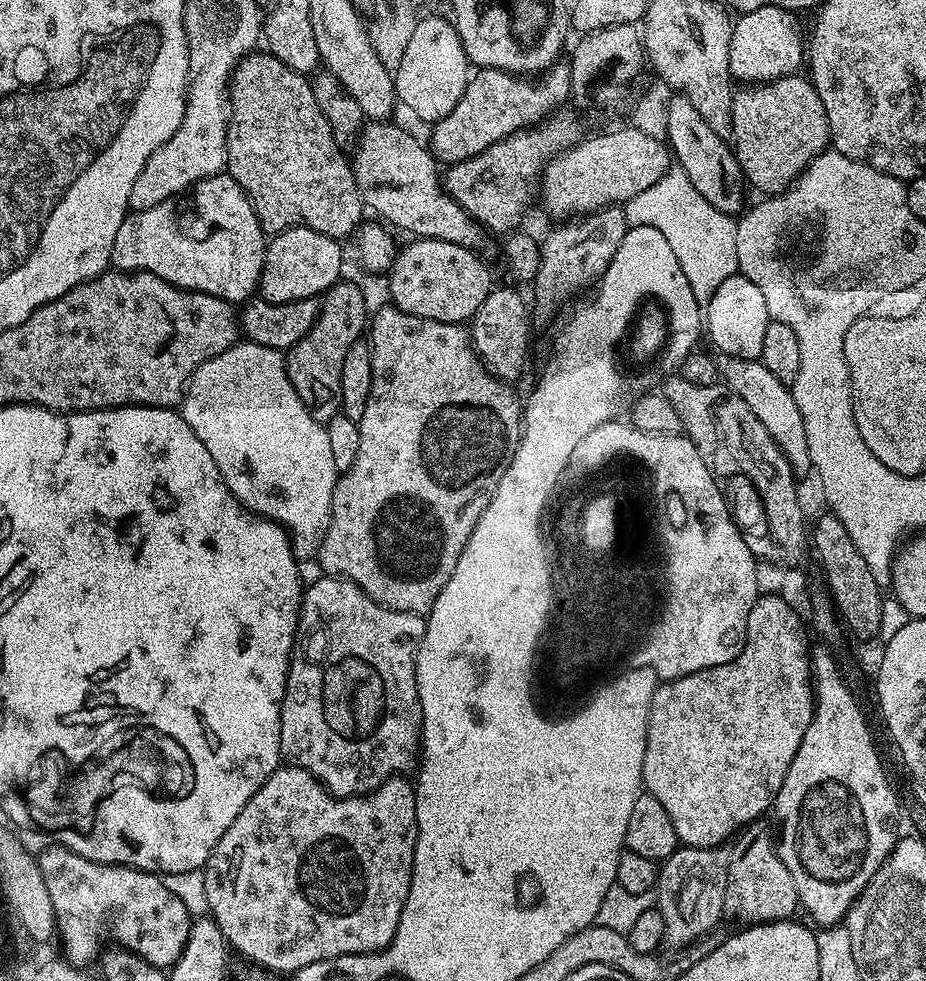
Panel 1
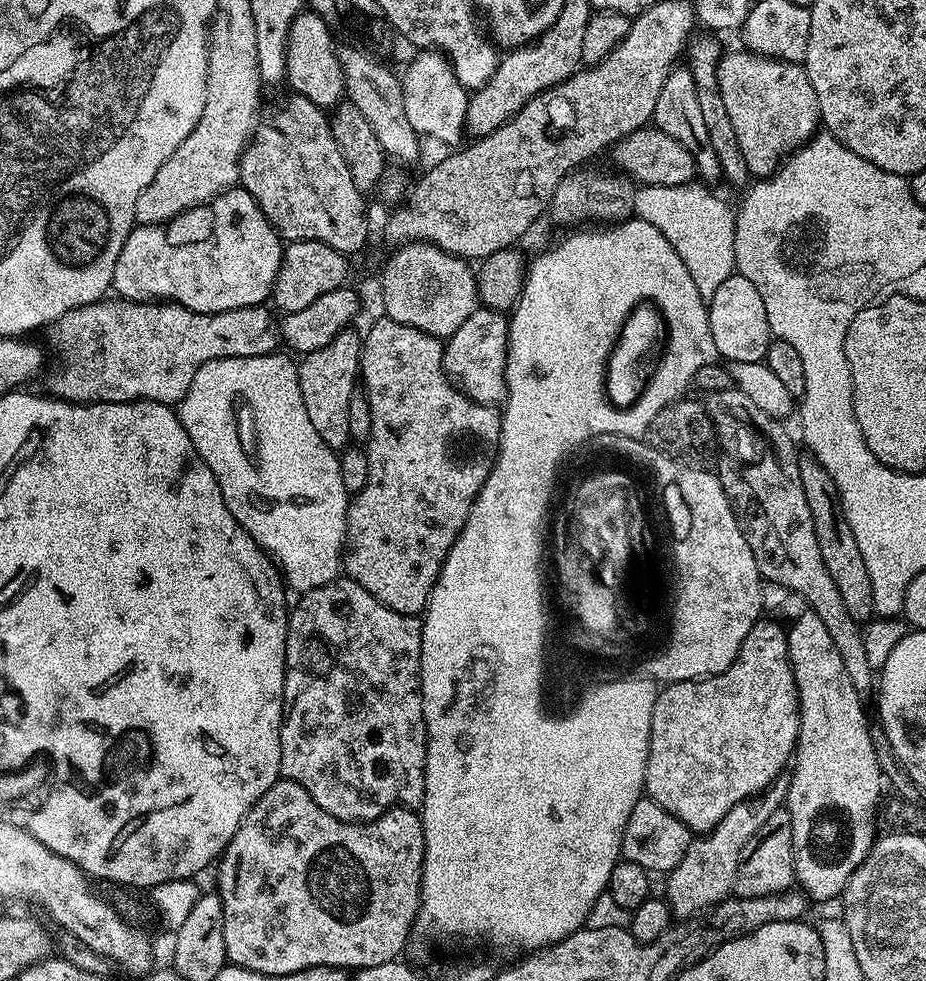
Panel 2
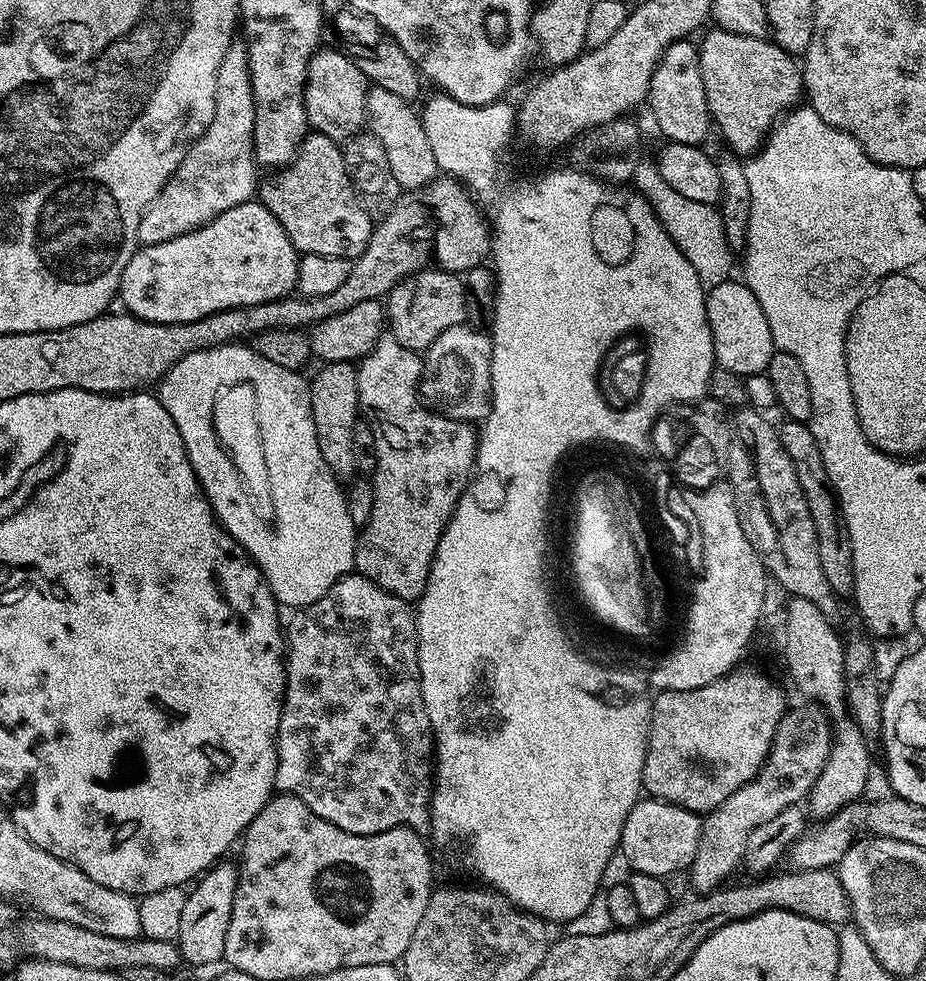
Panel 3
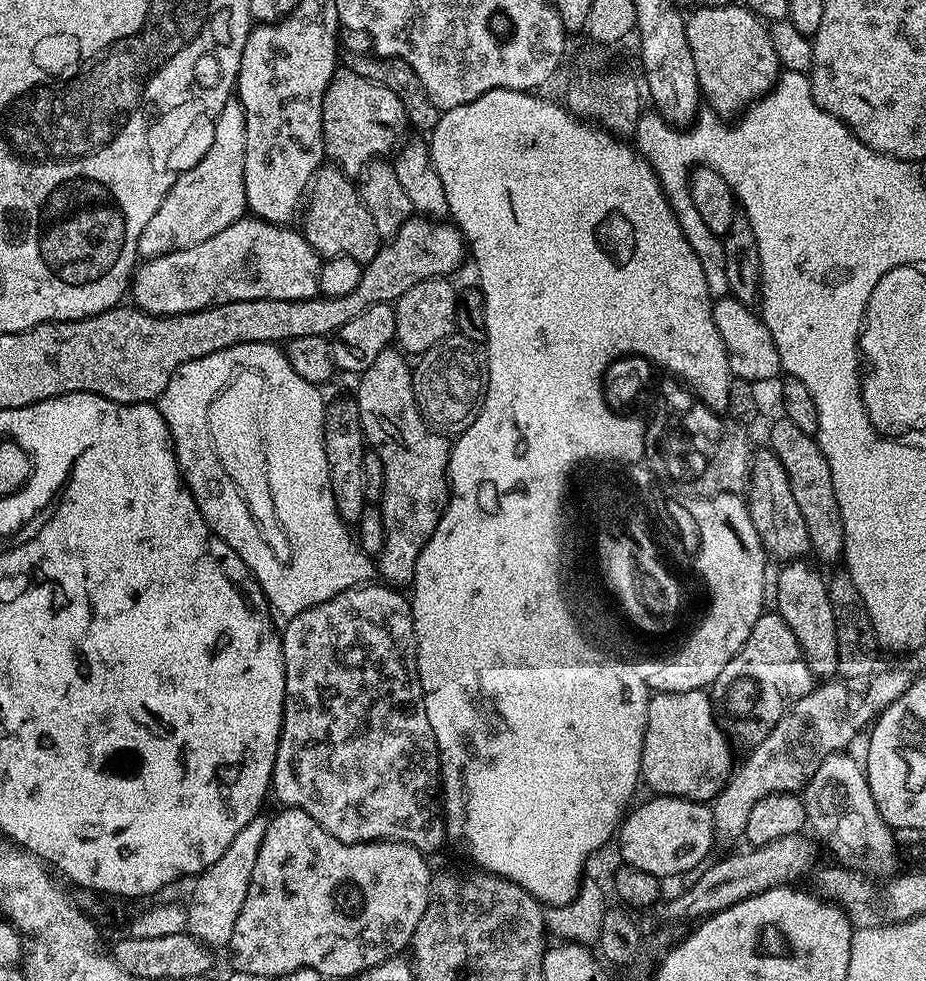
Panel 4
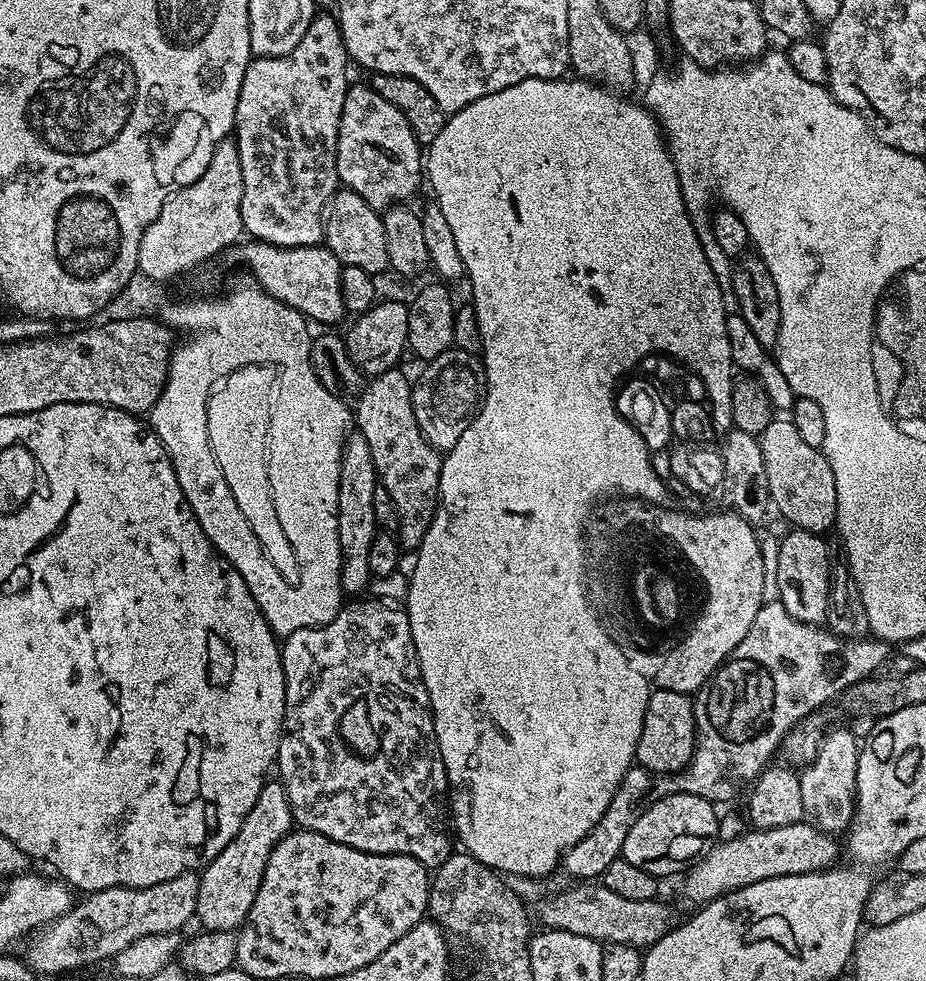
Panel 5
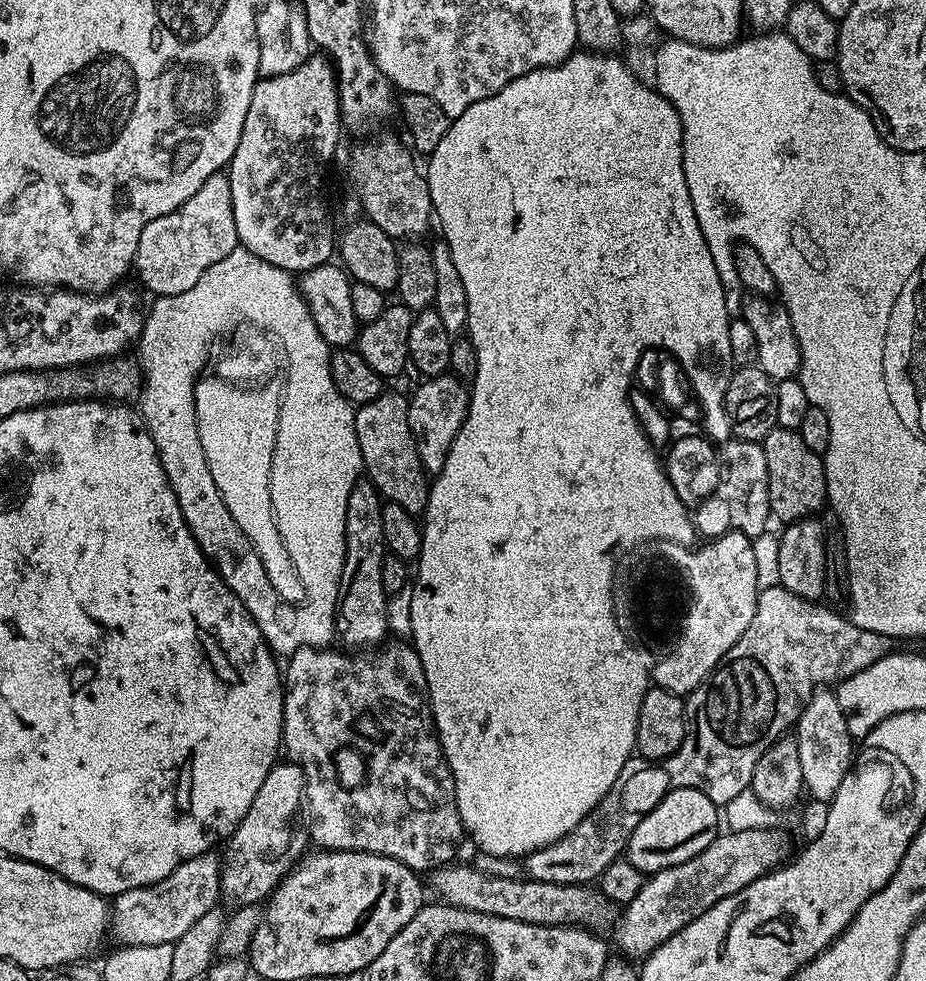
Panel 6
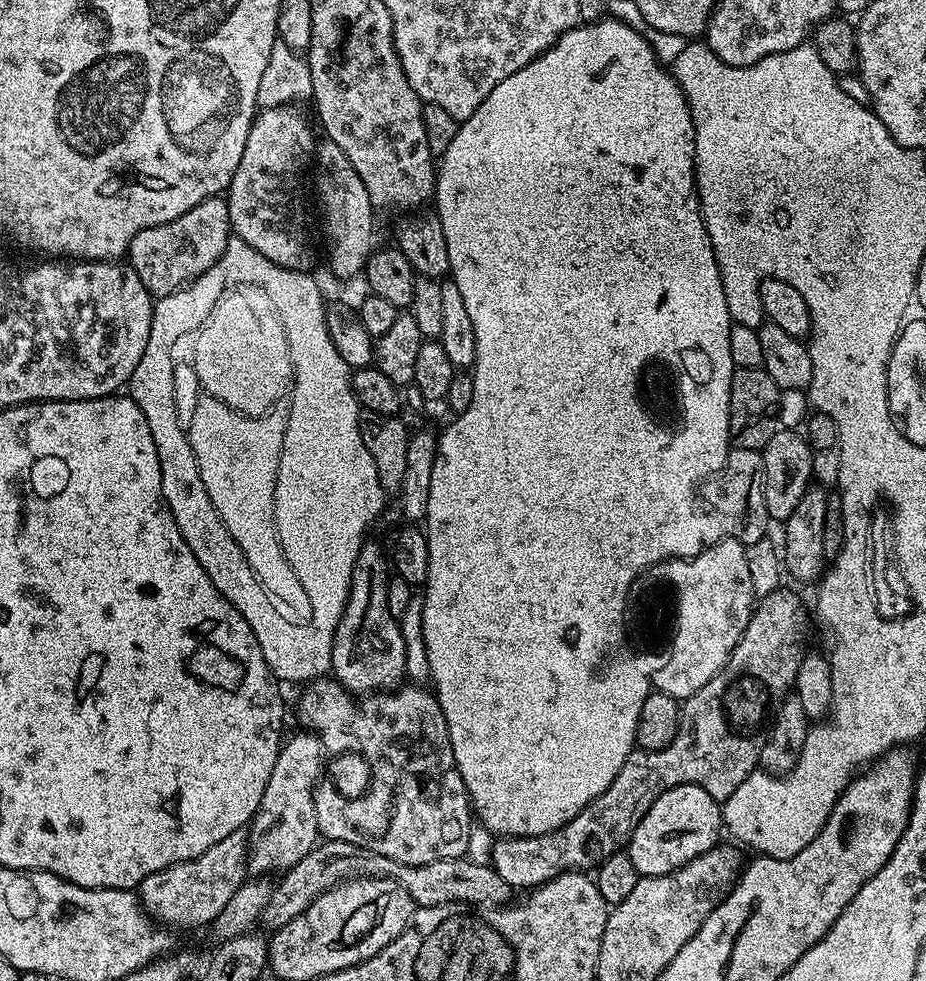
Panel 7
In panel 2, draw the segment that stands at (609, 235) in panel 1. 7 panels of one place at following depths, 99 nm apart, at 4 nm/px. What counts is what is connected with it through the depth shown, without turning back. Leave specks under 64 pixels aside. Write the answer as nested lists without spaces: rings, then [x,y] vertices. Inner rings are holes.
[[[581,166],[558,182],[558,190],[554,190],[550,205],[550,217],[554,223],[584,226],[587,220],[619,222],[633,215],[637,185],[619,171],[603,172],[600,168],[592,167],[596,166]]]

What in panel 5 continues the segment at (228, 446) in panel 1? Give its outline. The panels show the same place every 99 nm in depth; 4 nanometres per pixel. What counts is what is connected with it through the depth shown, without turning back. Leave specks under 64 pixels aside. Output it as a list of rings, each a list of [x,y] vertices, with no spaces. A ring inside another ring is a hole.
[[[265,293],[263,296],[236,296],[236,300],[228,304],[228,308],[216,308],[216,312],[220,312],[220,316],[228,316],[228,332],[232,332],[232,336],[240,336],[240,340],[236,340],[236,344],[212,344],[212,340],[196,340],[192,348],[177,347],[172,353],[172,361],[168,364],[168,377],[162,394],[152,407],[150,427],[168,451],[172,469],[178,478],[178,486],[190,506],[193,518],[200,523],[206,538],[210,538],[212,545],[231,562],[232,568],[238,570],[238,574],[242,574],[266,622],[277,637],[283,638],[294,634],[294,630],[317,628],[330,622],[339,614],[342,607],[340,575],[344,565],[344,555],[338,538],[338,478],[340,477],[340,453],[344,447],[346,429],[349,427],[347,424],[350,424],[350,408],[340,401],[341,397],[337,393],[322,386],[322,382],[318,382],[315,374],[310,374],[308,378],[298,378],[298,384],[300,384],[298,404],[286,404],[284,420],[276,418],[272,424],[272,452],[268,455],[268,460],[272,464],[271,476],[276,476],[276,480],[270,480],[270,486],[276,484],[276,494],[273,498],[280,496],[278,522],[282,522],[282,530],[286,530],[286,538],[290,546],[294,546],[300,571],[299,584],[288,584],[282,578],[282,574],[274,570],[274,562],[266,558],[258,538],[254,538],[254,530],[250,530],[242,510],[238,510],[234,502],[234,494],[230,494],[230,486],[226,486],[226,478],[222,470],[216,467],[214,450],[208,447],[206,406],[209,392],[224,377],[234,370],[245,368],[247,364],[263,365],[265,358],[272,358],[278,354],[278,350],[270,346],[270,340],[274,340],[274,336],[280,336],[286,342],[290,338],[298,338],[298,342],[306,342],[305,337],[296,327],[296,323],[301,323],[302,317],[299,312],[278,306],[277,301]]]

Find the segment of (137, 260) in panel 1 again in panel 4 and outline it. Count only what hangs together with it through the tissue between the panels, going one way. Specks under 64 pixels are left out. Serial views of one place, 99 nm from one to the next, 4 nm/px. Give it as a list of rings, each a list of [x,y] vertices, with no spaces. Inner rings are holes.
[[[245,218],[226,226],[222,234],[198,242],[198,246],[144,260],[130,281],[131,303],[152,316],[181,316],[239,300],[313,300],[321,295],[322,257],[294,229]]]

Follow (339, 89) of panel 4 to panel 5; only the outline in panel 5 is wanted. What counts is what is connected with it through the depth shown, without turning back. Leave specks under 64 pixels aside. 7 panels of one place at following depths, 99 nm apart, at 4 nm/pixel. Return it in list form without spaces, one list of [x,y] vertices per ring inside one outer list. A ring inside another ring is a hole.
[[[353,83],[344,95],[340,107],[340,121],[336,135],[336,176],[343,187],[357,192],[364,201],[377,210],[391,208],[393,204],[407,201],[422,184],[422,145],[416,140],[406,114],[374,91],[367,83]]]

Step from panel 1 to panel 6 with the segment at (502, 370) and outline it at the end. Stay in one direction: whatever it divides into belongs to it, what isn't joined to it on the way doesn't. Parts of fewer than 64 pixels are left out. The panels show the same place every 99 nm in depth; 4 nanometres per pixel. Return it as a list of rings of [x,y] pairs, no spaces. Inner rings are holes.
[[[453,374],[433,376],[420,383],[424,384],[417,386],[416,393],[411,393],[408,401],[408,421],[424,471],[435,474],[442,470],[458,430],[462,430],[462,422],[468,413],[470,388],[459,376]]]

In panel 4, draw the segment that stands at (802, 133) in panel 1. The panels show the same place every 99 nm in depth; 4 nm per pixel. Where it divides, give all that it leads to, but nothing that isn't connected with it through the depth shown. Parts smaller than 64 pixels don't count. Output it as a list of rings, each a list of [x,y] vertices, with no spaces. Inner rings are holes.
[[[743,3],[693,8],[687,13],[684,29],[686,42],[690,42],[690,54],[694,54],[701,97],[717,116],[732,118],[743,113],[753,100],[760,99],[776,84],[782,67],[774,52],[769,29],[765,21]]]

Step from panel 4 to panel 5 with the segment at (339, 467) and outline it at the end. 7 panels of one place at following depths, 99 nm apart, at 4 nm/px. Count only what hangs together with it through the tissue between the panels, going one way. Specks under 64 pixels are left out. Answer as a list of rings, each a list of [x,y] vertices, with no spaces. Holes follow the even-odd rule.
[[[358,430],[347,433],[340,453],[340,477],[338,478],[338,538],[344,555],[340,586],[345,593],[360,592],[370,581],[368,555],[370,542],[374,542],[378,525],[374,514],[374,490],[378,486],[376,467],[366,438]]]

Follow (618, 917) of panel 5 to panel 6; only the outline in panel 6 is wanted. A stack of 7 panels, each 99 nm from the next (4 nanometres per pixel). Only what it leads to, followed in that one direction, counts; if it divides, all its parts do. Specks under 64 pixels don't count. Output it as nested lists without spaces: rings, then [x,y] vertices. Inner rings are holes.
[[[453,862],[442,868],[435,869],[431,873],[432,888],[437,892],[443,903],[470,910],[472,912],[486,913],[488,916],[510,918],[511,921],[526,922],[534,925],[556,925],[585,927],[589,930],[601,930],[615,921],[616,910],[611,901],[602,895],[598,890],[587,885],[558,884],[538,882],[527,878],[518,877],[514,879],[488,876],[476,869],[471,863],[460,864]]]

